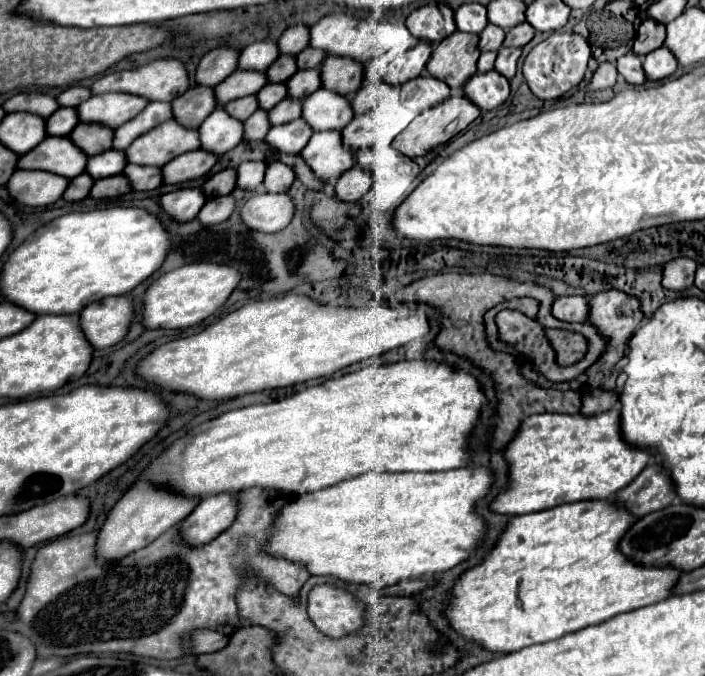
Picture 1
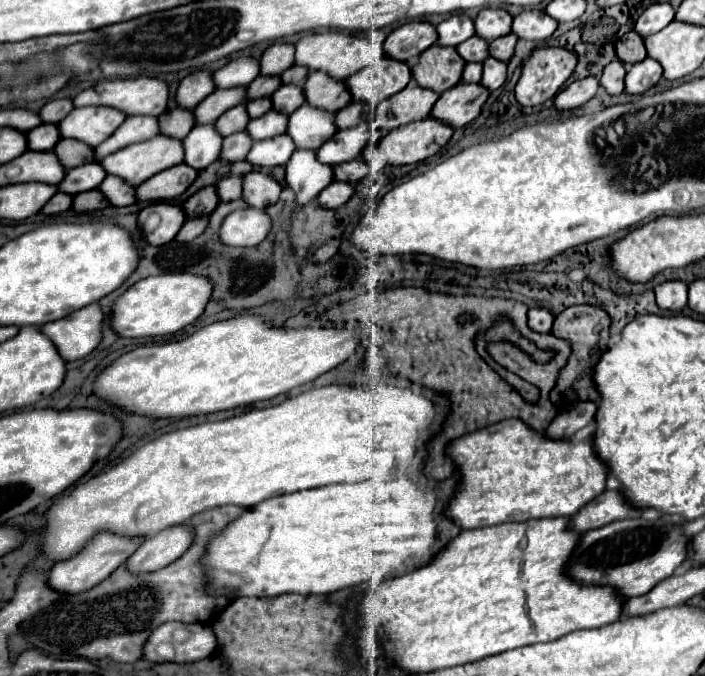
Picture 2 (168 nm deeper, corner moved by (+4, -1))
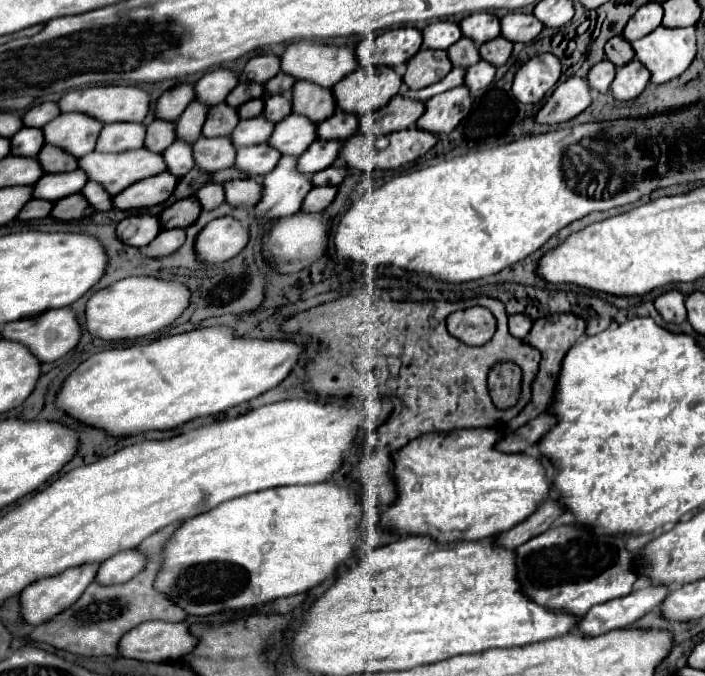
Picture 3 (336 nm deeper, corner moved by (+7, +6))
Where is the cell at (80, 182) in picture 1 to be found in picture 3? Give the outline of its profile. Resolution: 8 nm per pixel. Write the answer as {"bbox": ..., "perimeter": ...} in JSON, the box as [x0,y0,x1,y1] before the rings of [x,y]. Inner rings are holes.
{"bbox":[19,199,53,221],"perimeter":[[[31,199],[31,201],[25,205],[25,209],[19,213],[19,219],[21,219],[21,221],[43,219],[43,217],[47,217],[47,215],[51,213],[51,209],[53,209],[53,203],[49,203],[49,201],[35,201],[35,199]]]}

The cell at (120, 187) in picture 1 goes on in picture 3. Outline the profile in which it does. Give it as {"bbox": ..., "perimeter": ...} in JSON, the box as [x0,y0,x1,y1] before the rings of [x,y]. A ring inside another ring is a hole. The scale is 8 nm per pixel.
{"bbox":[51,193,95,221],"perimeter":[[[77,193],[77,195],[71,195],[71,197],[65,197],[63,201],[57,201],[53,205],[53,211],[51,215],[55,219],[63,219],[63,221],[71,221],[71,219],[81,219],[85,215],[91,215],[95,209],[89,205],[89,201]]]}

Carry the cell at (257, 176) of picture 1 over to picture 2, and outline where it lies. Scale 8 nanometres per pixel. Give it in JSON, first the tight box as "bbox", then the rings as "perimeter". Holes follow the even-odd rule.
{"bbox":[216,176,242,202],"perimeter":[[[228,176],[218,182],[216,194],[218,194],[220,202],[230,202],[230,200],[240,198],[240,194],[242,194],[240,188],[242,188],[242,176]]]}

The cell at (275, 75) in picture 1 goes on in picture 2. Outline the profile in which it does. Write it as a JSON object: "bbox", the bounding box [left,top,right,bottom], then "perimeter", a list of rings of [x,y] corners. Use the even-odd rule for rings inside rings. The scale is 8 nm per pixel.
{"bbox":[246,76,280,100],"perimeter":[[[258,76],[246,90],[246,100],[254,100],[254,98],[264,98],[264,96],[272,96],[274,90],[280,88],[280,78],[278,76]]]}

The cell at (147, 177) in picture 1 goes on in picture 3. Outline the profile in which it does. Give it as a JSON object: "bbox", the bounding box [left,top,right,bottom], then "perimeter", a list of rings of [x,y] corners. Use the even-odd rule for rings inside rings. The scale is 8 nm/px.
{"bbox":[81,181,113,211],"perimeter":[[[89,181],[81,193],[87,197],[87,201],[89,201],[97,211],[109,211],[109,209],[111,209],[111,199],[113,199],[113,197],[107,193],[107,189],[103,189],[103,185],[99,185],[99,183],[95,183],[95,181]]]}

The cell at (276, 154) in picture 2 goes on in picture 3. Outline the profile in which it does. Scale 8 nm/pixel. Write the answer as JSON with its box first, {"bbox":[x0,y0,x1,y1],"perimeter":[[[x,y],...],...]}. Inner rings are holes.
{"bbox":[235,143,281,177],"perimeter":[[[267,143],[239,147],[235,167],[245,171],[249,177],[263,177],[275,169],[275,165],[279,163],[279,157],[281,153],[277,149],[271,149],[271,145]]]}

